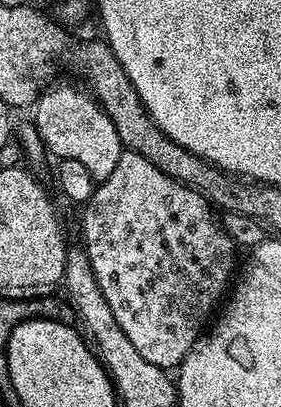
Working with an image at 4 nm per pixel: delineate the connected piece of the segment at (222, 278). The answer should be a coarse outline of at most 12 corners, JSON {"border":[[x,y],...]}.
{"border":[[120,155],[81,244],[120,331],[181,366],[231,284],[200,194]]}

